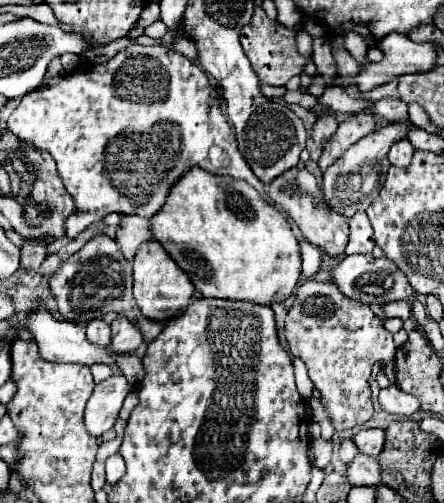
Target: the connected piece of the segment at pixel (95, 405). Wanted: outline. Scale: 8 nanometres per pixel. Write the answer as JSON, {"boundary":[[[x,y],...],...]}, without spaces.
{"boundary":[[[111,375],[103,383],[95,385],[95,391],[85,407],[85,427],[97,441],[101,441],[101,435],[105,431],[113,429],[119,409],[129,391],[131,385],[123,375]]]}

